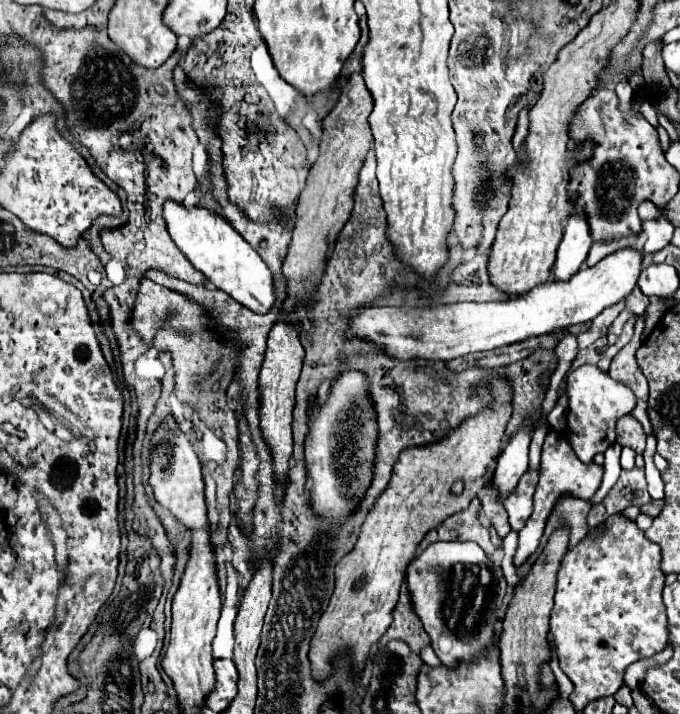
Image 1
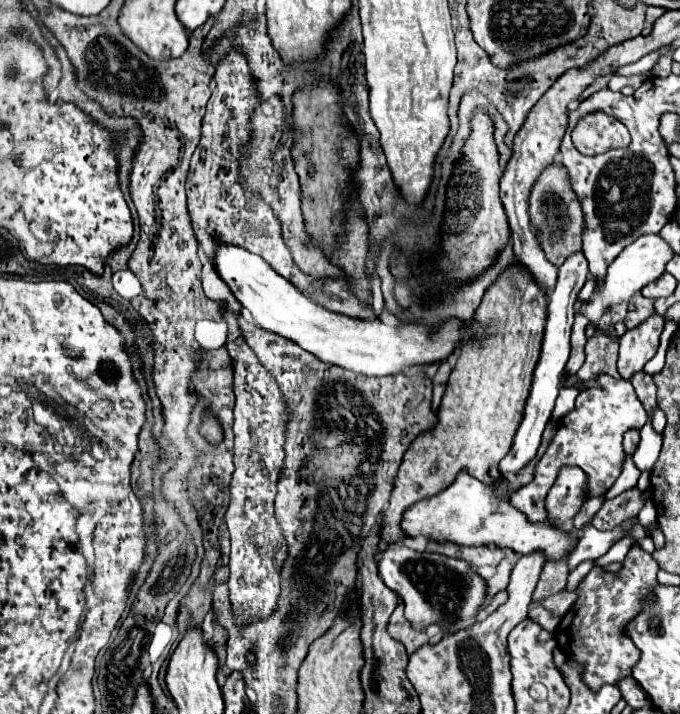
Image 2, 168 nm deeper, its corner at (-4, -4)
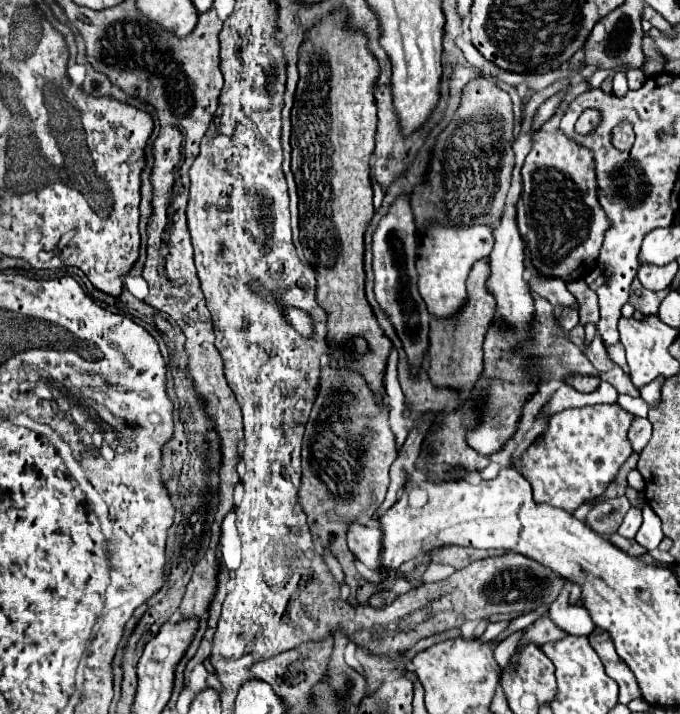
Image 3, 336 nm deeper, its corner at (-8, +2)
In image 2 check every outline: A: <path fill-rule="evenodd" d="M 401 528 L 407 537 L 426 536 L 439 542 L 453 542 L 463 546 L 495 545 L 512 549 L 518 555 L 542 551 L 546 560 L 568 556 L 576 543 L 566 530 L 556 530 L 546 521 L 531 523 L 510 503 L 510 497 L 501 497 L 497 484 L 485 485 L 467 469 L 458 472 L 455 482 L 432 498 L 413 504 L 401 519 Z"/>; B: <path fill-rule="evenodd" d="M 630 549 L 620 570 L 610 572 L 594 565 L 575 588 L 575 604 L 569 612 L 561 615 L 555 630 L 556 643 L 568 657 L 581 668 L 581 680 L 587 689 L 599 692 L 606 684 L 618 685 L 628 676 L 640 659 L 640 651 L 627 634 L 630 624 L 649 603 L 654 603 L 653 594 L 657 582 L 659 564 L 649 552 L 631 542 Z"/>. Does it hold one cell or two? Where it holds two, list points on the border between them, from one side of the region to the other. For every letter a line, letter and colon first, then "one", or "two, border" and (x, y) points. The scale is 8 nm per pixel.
A: one
B: one

